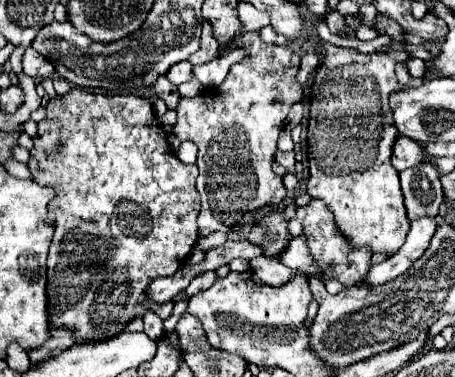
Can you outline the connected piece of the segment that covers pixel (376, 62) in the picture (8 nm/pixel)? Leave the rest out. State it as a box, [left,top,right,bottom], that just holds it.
[307,44,409,254]

